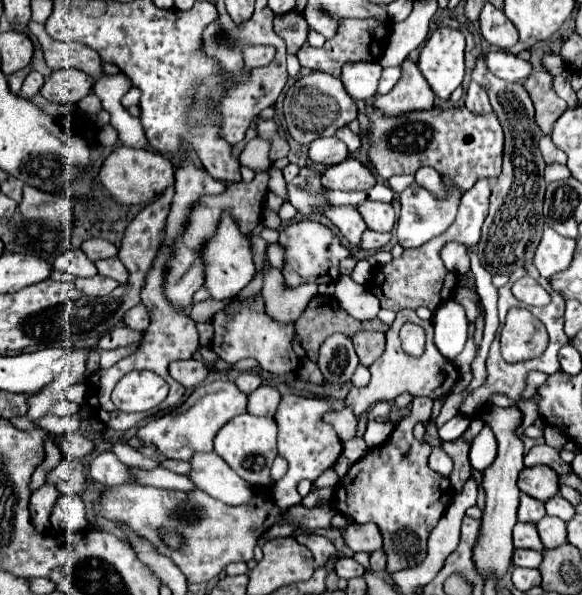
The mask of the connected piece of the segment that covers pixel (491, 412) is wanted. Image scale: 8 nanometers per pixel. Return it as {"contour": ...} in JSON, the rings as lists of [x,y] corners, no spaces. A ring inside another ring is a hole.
{"contour":[[[487,407],[483,413],[483,421],[491,425],[497,443],[499,443],[499,453],[497,459],[489,469],[483,471],[483,483],[481,487],[487,493],[487,507],[483,511],[483,527],[481,527],[481,537],[479,545],[473,549],[475,565],[481,571],[483,577],[495,573],[501,577],[513,555],[513,541],[511,541],[511,529],[517,523],[517,507],[519,507],[519,487],[517,487],[517,475],[523,469],[523,441],[515,435],[515,427],[521,423],[521,411],[517,407]]]}

